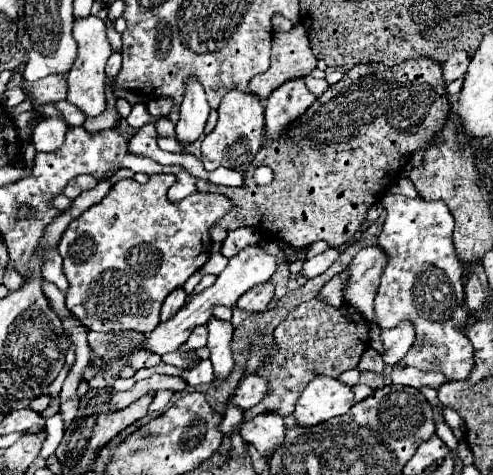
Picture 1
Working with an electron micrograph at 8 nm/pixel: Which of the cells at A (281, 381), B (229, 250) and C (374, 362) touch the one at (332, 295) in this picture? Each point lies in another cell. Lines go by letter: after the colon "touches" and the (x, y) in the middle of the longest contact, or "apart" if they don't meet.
A: touches (329, 305)
B: apart
C: apart

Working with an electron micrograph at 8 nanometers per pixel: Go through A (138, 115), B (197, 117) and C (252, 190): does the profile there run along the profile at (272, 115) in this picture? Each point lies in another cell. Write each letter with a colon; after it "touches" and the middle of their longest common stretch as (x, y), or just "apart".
A: apart
B: apart
C: touches (290, 123)

